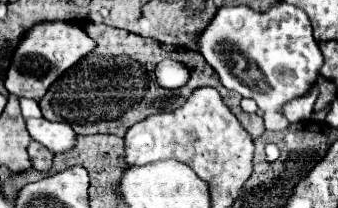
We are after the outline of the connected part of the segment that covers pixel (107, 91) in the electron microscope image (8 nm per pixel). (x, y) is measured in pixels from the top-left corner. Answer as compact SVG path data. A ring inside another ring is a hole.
M88 23L84 27L84 31L88 33L88 37L92 37L96 41L94 53L88 53L84 57L84 61L78 61L78 65L72 65L70 71L62 73L62 77L58 77L58 81L54 81L54 85L50 85L44 99L38 101L44 119L70 123L78 135L112 133L112 135L124 137L126 131L134 123L138 123L150 115L162 113L162 111L174 111L174 105L184 103L186 97L196 87L214 87L222 95L226 107L236 115L236 119L250 133L252 139L258 139L264 133L262 117L242 111L242 107L240 107L242 97L220 85L218 75L204 61L204 57L200 53L172 47L172 45L160 45L154 39L140 37L140 35L128 33L124 29L114 29L104 23ZM164 57L182 61L190 69L190 81L184 87L170 91L170 89L162 89L156 83L154 67Z

